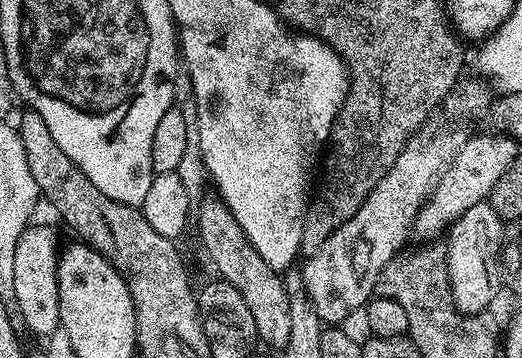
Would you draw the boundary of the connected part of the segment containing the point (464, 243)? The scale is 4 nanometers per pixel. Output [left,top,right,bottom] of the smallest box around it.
[445,202,504,316]

